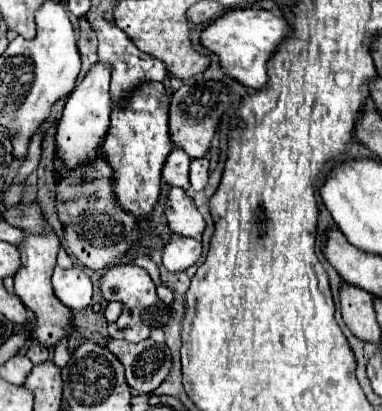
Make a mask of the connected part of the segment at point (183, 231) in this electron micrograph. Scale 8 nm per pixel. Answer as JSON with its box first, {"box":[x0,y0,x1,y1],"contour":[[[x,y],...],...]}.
{"box":[164,188,204,238],"contour":[[[170,188],[166,208],[164,208],[168,226],[178,236],[200,238],[204,230],[204,218],[198,214],[194,202],[186,196],[182,188]]]}

